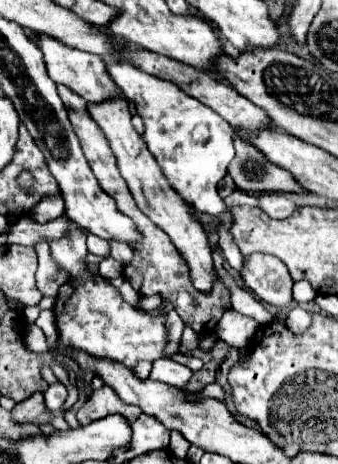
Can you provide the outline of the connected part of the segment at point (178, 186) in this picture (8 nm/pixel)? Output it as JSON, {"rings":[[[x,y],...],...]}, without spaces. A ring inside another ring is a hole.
{"rings":[[[107,61],[107,73],[121,89],[121,93],[125,93],[125,97],[135,103],[137,115],[145,123],[143,141],[155,155],[171,187],[189,205],[199,209],[199,213],[223,217],[223,229],[219,229],[219,247],[229,265],[239,271],[243,267],[243,257],[235,241],[231,241],[231,233],[227,233],[227,225],[231,225],[231,213],[217,193],[217,183],[227,175],[227,165],[235,157],[231,141],[235,133],[233,127],[227,121],[223,121],[223,117],[219,117],[213,109],[183,93],[175,83],[143,73],[141,69],[135,69],[131,63]]]}

